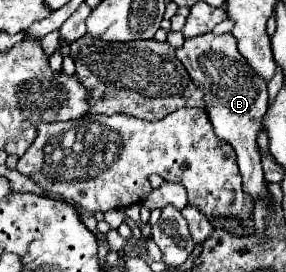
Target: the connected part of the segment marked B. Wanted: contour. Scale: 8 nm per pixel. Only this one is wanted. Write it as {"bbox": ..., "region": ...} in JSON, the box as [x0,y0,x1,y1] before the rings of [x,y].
{"bbox":[176,33,270,203],"region":[[[204,33],[186,39],[186,43],[180,49],[176,49],[176,57],[186,67],[194,85],[202,87],[204,91],[204,101],[208,107],[208,117],[214,127],[214,133],[226,143],[230,143],[236,151],[236,159],[242,175],[242,191],[254,203],[256,201],[270,203],[270,193],[262,175],[260,153],[256,145],[256,135],[262,131],[258,121],[262,119],[262,113],[266,113],[266,105],[268,105],[266,79],[260,77],[248,65],[248,61],[238,53],[232,33],[224,33],[224,35]]]}

